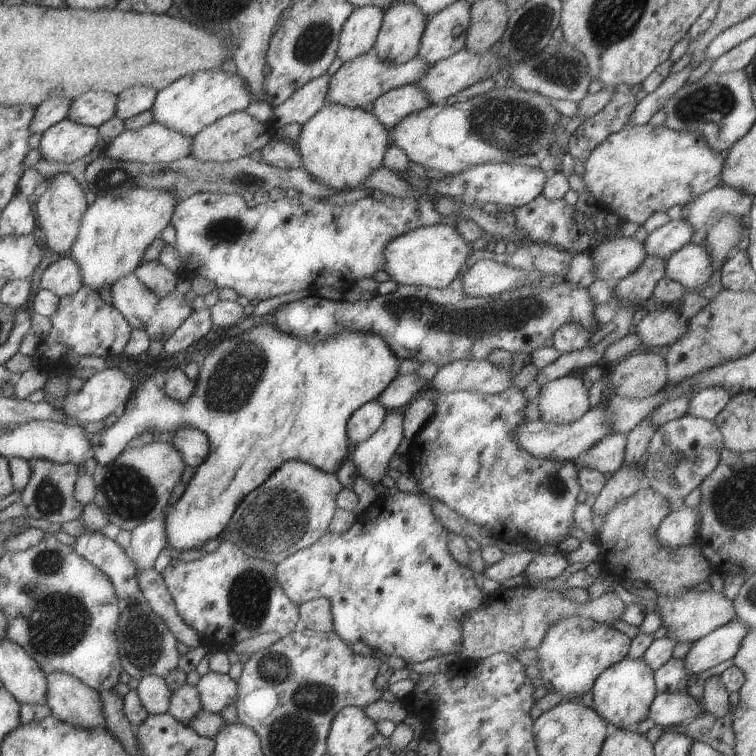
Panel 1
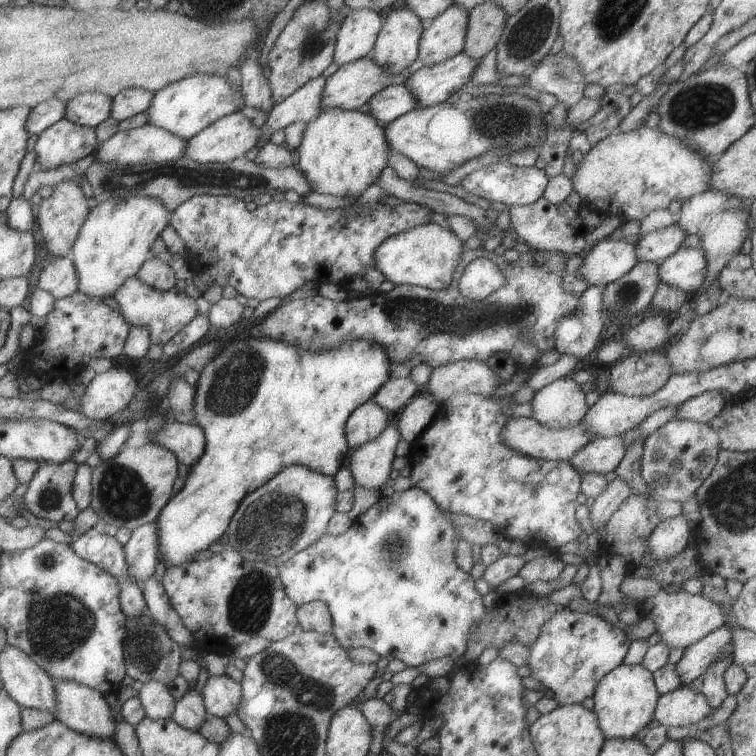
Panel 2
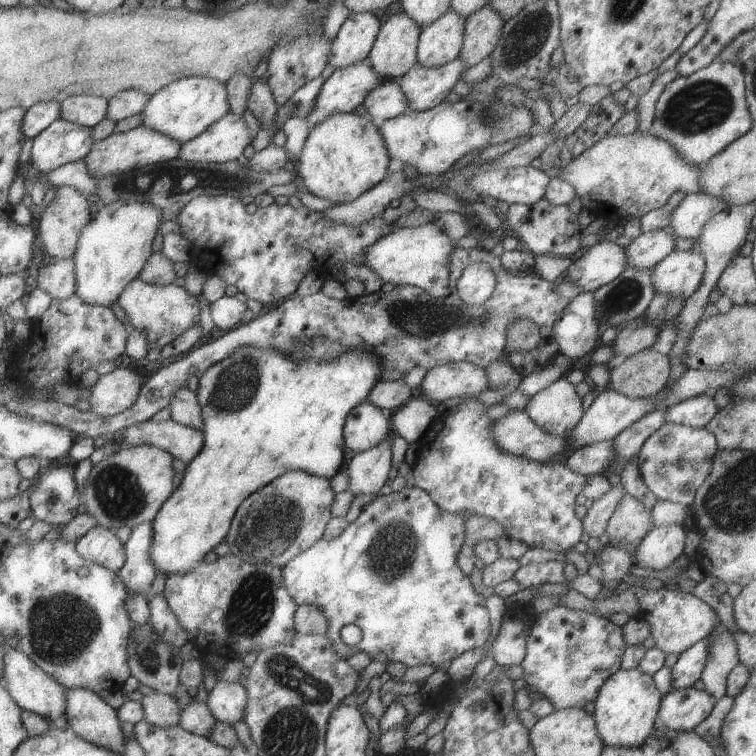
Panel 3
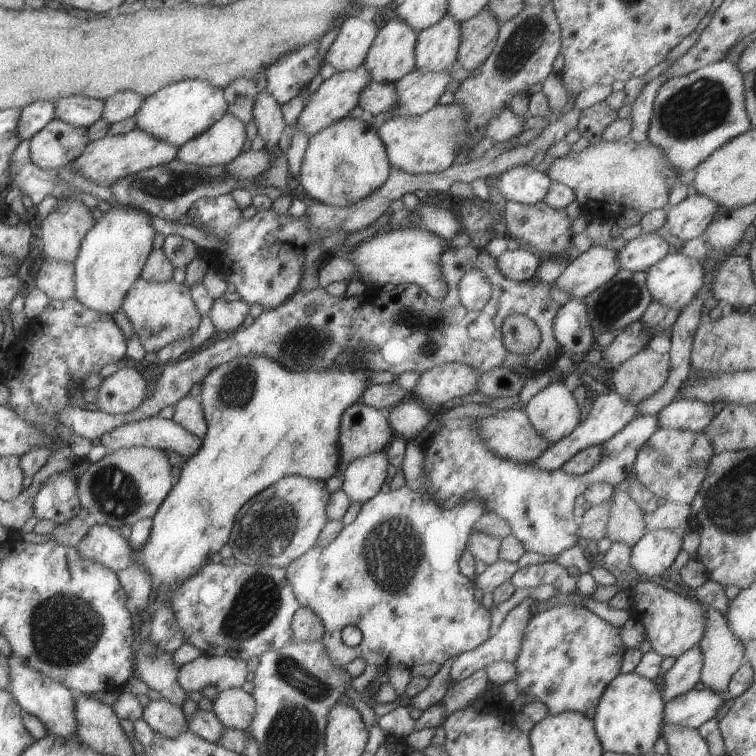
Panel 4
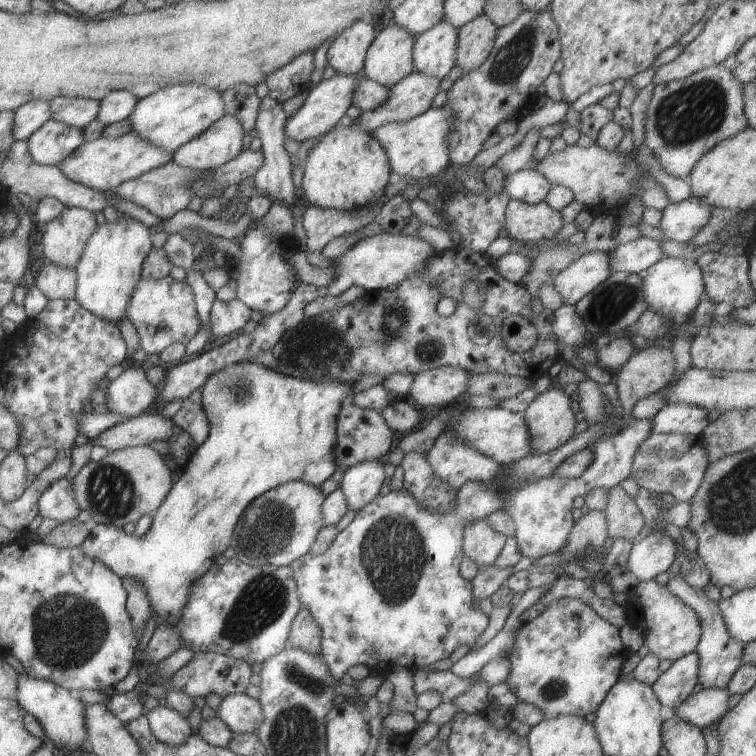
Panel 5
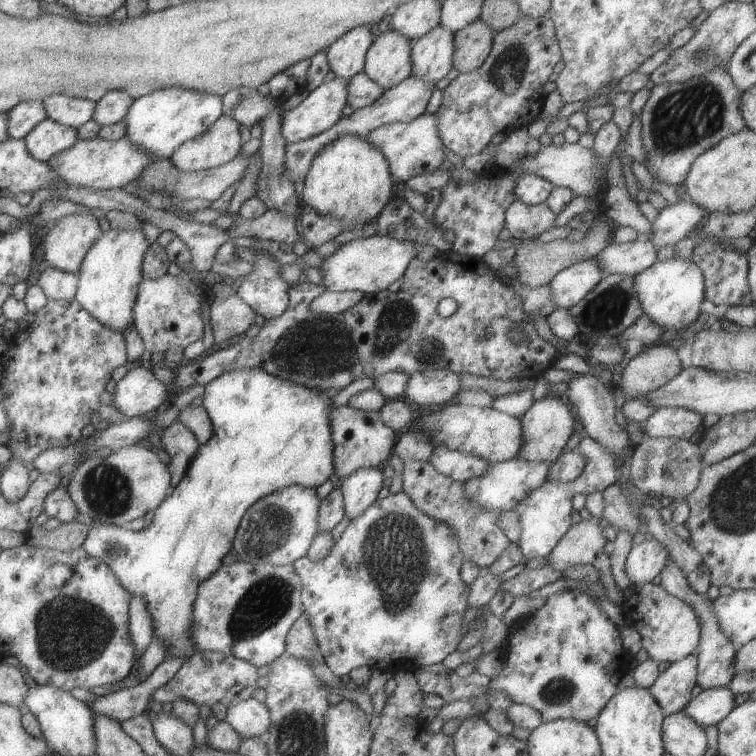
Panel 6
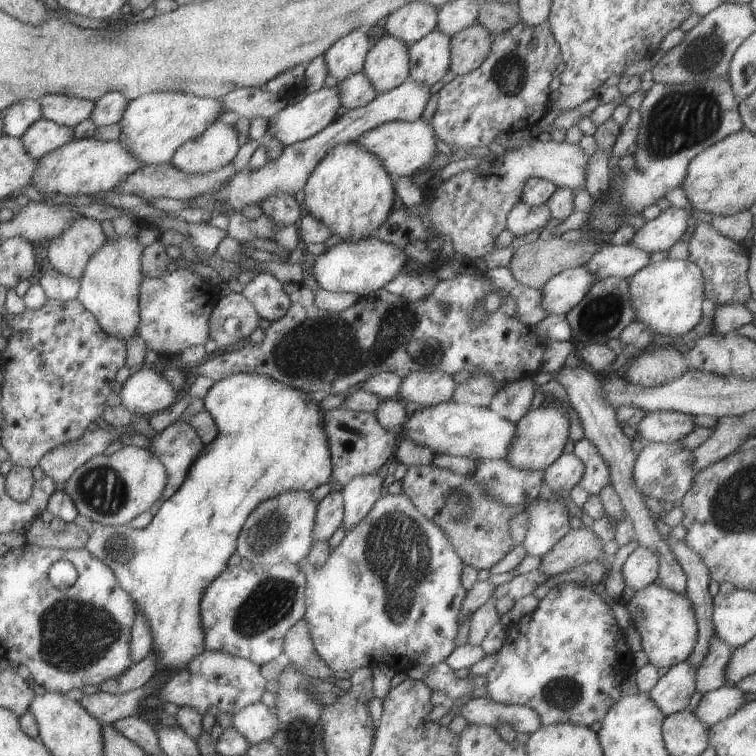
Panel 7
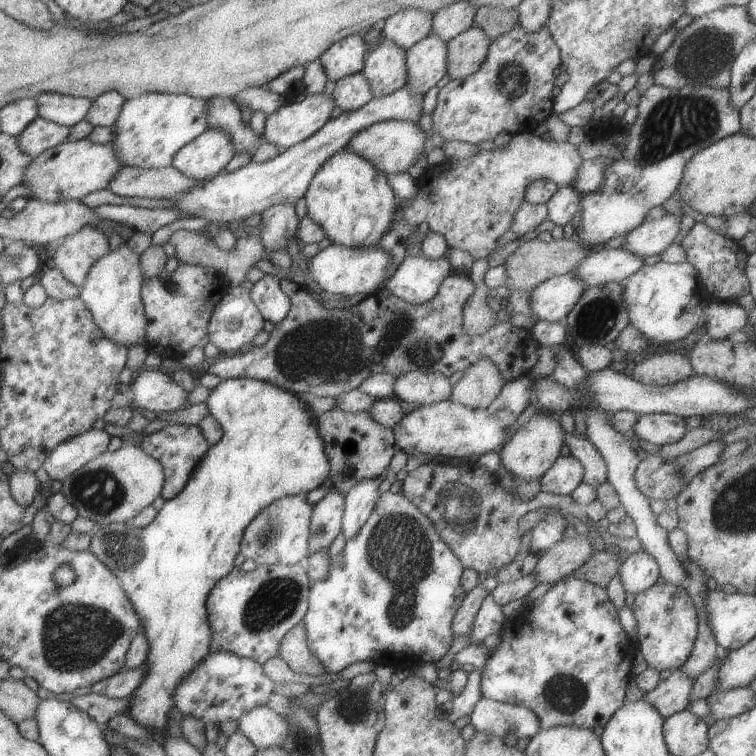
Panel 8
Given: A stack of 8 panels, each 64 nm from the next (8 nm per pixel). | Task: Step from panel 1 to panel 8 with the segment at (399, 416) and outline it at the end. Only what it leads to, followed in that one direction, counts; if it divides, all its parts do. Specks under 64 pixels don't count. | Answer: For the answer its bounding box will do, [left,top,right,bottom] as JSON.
[342,478,383,540]

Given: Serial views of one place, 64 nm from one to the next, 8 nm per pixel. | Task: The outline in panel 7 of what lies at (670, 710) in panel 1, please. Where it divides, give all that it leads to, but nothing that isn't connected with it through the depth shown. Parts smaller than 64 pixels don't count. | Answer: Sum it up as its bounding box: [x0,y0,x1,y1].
[694,685,744,727]

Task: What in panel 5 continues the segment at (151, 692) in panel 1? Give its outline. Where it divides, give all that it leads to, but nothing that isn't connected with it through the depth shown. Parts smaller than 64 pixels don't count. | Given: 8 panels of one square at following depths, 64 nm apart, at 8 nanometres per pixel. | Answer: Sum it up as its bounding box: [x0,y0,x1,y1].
[144,705,193,746]

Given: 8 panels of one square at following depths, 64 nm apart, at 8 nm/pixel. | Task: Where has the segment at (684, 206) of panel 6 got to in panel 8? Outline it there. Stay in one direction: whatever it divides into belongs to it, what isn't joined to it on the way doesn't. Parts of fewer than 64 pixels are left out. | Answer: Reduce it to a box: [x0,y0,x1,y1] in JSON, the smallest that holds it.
[622,212,681,258]

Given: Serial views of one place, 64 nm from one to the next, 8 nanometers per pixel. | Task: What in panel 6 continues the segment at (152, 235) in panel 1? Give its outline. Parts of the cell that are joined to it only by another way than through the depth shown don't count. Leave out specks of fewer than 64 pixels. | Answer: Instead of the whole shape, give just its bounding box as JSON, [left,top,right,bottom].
[75,228,150,334]

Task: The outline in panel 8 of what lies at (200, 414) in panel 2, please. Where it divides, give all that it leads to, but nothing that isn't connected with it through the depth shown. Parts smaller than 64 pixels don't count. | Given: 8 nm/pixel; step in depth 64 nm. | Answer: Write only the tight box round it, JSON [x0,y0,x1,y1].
[89,377,330,739]

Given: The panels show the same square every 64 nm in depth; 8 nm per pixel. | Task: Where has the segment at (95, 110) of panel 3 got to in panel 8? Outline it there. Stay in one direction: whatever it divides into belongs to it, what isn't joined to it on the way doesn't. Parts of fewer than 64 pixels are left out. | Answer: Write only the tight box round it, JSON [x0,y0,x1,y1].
[35,92,93,127]

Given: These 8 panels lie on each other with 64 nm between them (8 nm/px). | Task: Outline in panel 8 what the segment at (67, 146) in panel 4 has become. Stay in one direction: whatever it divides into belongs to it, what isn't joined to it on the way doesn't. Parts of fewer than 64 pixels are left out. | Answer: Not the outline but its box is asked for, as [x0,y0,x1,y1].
[18,116,70,157]

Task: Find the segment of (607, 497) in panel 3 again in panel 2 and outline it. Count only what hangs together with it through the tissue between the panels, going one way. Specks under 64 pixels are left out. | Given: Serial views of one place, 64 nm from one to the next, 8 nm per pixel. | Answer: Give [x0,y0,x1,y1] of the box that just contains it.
[589,476,632,532]

